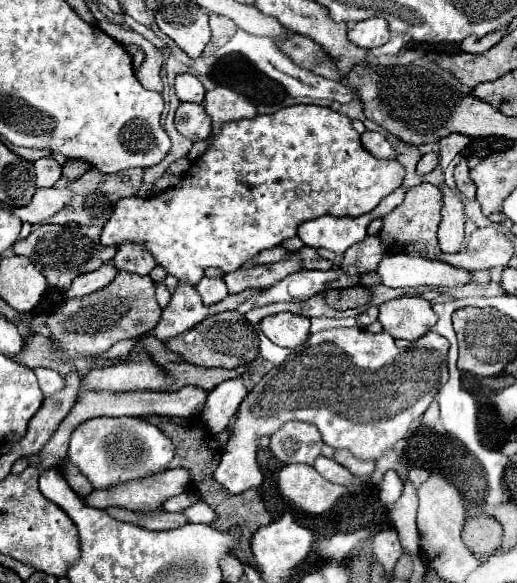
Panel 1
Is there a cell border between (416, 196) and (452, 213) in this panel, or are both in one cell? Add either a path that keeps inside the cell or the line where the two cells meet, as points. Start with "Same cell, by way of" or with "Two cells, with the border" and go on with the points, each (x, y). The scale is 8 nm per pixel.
Two cells, with the border (438, 187), (441, 190), (442, 198), (444, 201), (444, 207), (441, 213), (442, 219), (440, 220), (438, 226), (438, 244), (440, 247), (440, 252)

